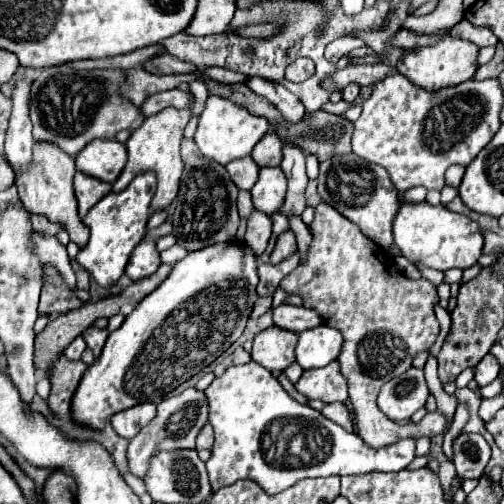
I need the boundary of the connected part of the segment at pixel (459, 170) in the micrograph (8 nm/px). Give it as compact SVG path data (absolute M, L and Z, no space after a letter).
M459 164L449 166L449 170L445 172L445 182L451 184L451 186L459 186L463 174L465 174L465 166L459 166Z

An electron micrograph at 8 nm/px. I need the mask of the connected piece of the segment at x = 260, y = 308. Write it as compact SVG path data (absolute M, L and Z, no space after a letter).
M261 296L261 298L257 298L257 302L253 306L251 318L259 318L261 314L265 314L271 308L271 302L273 302L273 296Z

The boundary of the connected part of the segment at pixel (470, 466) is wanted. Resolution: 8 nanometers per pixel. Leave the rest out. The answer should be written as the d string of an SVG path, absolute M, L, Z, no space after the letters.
M461 432L453 440L453 464L459 478L479 480L485 474L489 458L491 458L491 446L481 434Z

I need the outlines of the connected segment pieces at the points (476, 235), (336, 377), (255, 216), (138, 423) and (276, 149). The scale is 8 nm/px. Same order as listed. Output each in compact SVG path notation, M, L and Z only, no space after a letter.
M403 202L393 220L393 240L401 254L411 262L421 262L427 268L449 270L449 268L471 268L481 258L483 234L477 222L463 214L447 210L447 206L431 206L429 202L409 204Z
M331 362L323 368L313 368L303 372L295 388L309 400L323 402L347 402L347 382L341 376L339 362Z
M253 208L251 216L247 218L247 232L245 232L245 244L255 250L255 254L263 254L267 248L267 242L271 238L271 218L259 210Z
M143 402L117 412L115 418L111 418L111 426L119 436L131 440L143 426L147 426L147 422L151 422L151 418L155 418L155 404Z
M267 132L251 152L251 158L259 166L279 166L281 164L281 142L275 132Z

